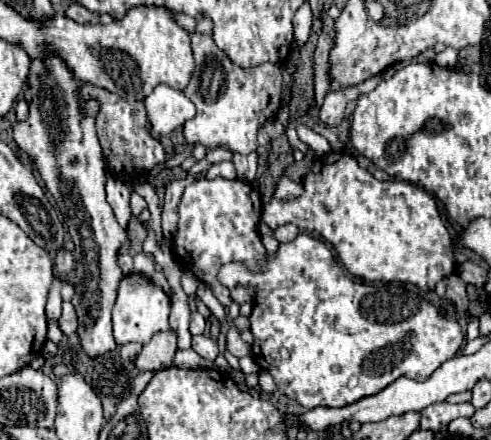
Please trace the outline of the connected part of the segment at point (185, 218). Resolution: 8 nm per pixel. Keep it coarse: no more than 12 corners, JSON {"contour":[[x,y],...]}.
{"contour":[[197,179],[179,201],[175,257],[223,307],[225,263],[265,269],[259,193]]}

